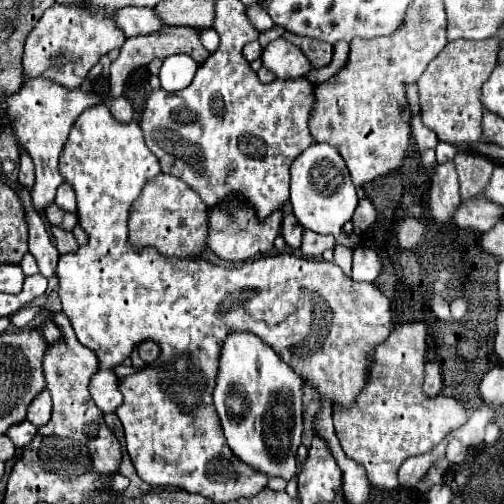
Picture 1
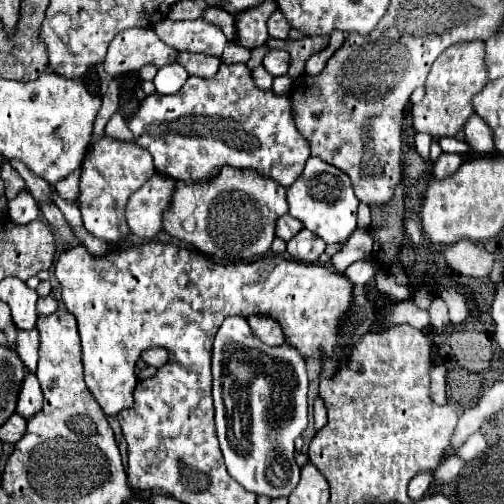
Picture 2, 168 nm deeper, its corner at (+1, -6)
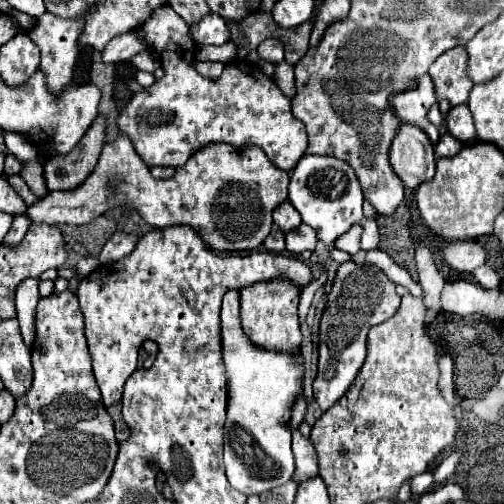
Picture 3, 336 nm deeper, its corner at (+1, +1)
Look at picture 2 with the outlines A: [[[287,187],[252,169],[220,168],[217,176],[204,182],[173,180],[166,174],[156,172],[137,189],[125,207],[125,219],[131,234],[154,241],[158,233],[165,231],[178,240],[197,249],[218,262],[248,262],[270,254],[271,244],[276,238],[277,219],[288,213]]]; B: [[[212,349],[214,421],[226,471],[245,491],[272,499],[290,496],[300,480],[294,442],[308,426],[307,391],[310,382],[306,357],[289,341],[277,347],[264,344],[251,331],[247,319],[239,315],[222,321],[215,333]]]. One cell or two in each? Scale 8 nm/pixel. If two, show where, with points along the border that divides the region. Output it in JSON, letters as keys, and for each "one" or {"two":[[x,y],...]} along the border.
{"A":{"two":[[176,181],[168,206],[161,215],[162,230]]},"B":"one"}

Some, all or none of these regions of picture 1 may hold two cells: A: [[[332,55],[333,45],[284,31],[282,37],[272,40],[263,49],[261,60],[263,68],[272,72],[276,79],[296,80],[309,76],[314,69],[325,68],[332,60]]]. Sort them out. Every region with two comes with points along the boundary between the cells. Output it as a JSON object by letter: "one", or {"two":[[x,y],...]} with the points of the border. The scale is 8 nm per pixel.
{"A":{"two":[[280,37],[293,43],[315,68]]}}

